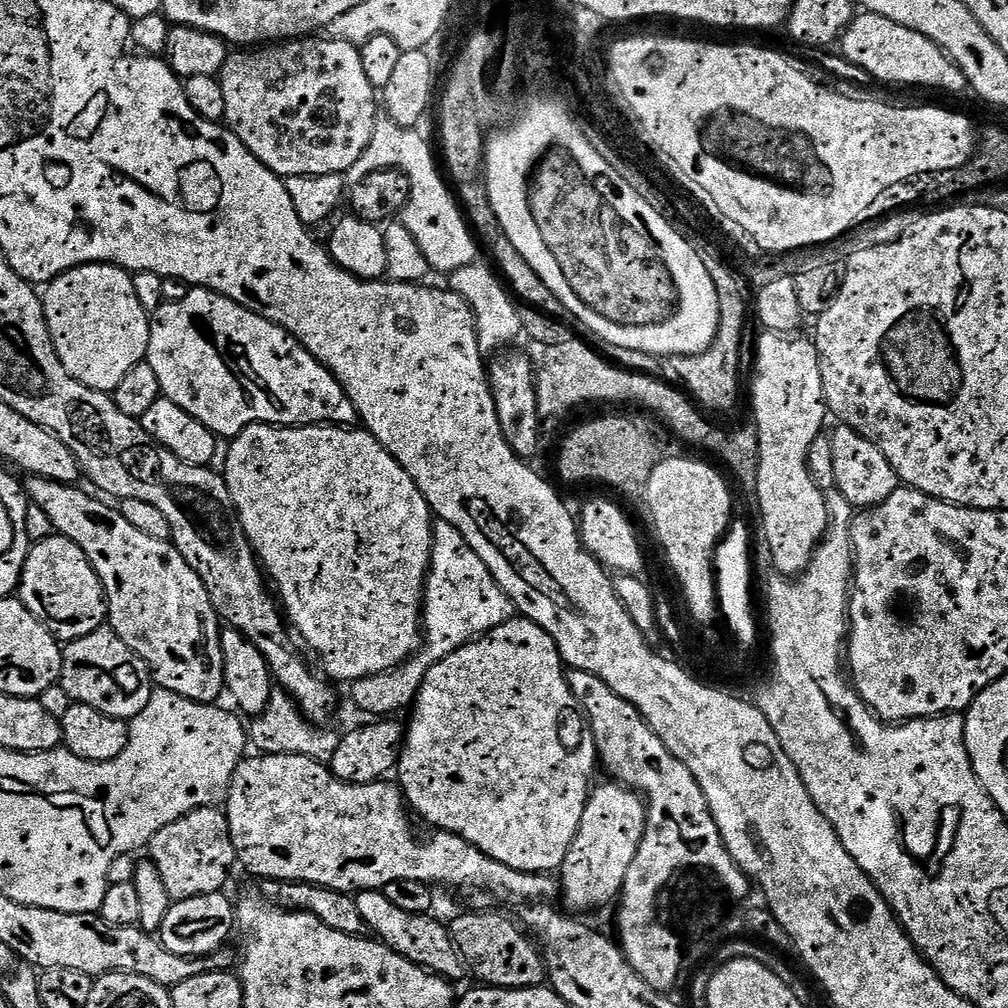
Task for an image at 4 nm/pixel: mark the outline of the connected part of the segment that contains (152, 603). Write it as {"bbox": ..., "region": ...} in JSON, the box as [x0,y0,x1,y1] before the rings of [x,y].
{"bbox":[23,475,226,704],"region":[[[31,475],[23,481],[23,486],[31,503],[50,514],[53,529],[75,542],[86,554],[104,585],[104,594],[108,601],[107,623],[116,631],[118,638],[122,638],[122,642],[130,646],[130,650],[134,650],[146,661],[155,683],[163,691],[173,692],[196,704],[216,704],[219,696],[224,696],[226,692],[224,654],[220,641],[222,621],[216,615],[216,608],[202,578],[198,578],[186,558],[182,558],[175,543],[142,534],[138,526],[130,526],[119,507],[111,508],[110,505],[87,496],[80,486],[59,484]]]}

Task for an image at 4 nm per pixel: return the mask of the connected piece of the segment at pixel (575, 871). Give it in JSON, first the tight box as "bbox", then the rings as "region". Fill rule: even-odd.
{"bbox":[558,782,648,912],"region":[[[608,782],[591,789],[586,810],[582,810],[582,822],[570,850],[566,854],[564,864],[558,869],[558,880],[562,885],[562,900],[572,908],[584,912],[587,908],[600,908],[617,899],[623,893],[626,874],[634,862],[644,841],[644,831],[648,825],[648,806],[641,793],[619,783]]]}

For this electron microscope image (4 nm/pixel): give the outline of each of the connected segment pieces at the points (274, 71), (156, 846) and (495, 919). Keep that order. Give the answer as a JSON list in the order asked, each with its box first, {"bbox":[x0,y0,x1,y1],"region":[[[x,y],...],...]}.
[{"bbox":[218,34,378,178],"region":[[[316,34],[311,38],[272,42],[251,50],[229,51],[226,66],[222,66],[218,77],[227,127],[258,162],[281,178],[351,173],[374,134],[378,92],[370,78],[366,78],[366,70],[362,70],[359,47],[345,40],[321,36]]]},{"bbox":[150,806,238,902],"region":[[[216,806],[195,808],[190,814],[170,822],[170,826],[158,830],[152,839],[150,851],[150,859],[162,874],[166,890],[174,902],[198,898],[202,894],[224,892],[224,883],[232,867],[238,864],[227,811]]]},{"bbox":[450,912,546,988],"region":[[[464,912],[450,923],[452,940],[467,971],[490,988],[539,988],[546,980],[546,965],[541,949],[519,923],[496,912]]]}]

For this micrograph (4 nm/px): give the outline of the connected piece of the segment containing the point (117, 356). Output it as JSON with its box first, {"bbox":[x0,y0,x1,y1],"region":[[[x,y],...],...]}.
{"bbox":[42,264,152,394],"region":[[[115,264],[71,268],[43,289],[42,299],[54,350],[78,382],[112,394],[134,366],[145,363],[152,329],[150,316],[134,294],[132,276],[123,268]]]}

